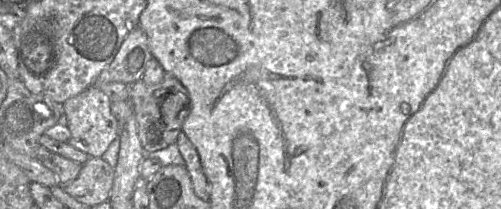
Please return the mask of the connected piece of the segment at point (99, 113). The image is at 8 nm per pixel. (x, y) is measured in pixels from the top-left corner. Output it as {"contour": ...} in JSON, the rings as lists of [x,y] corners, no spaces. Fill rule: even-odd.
{"contour":[[[89,87],[63,103],[67,127],[70,131],[69,145],[90,157],[102,157],[110,144],[120,135],[120,126],[111,111],[111,101],[101,88]]]}

